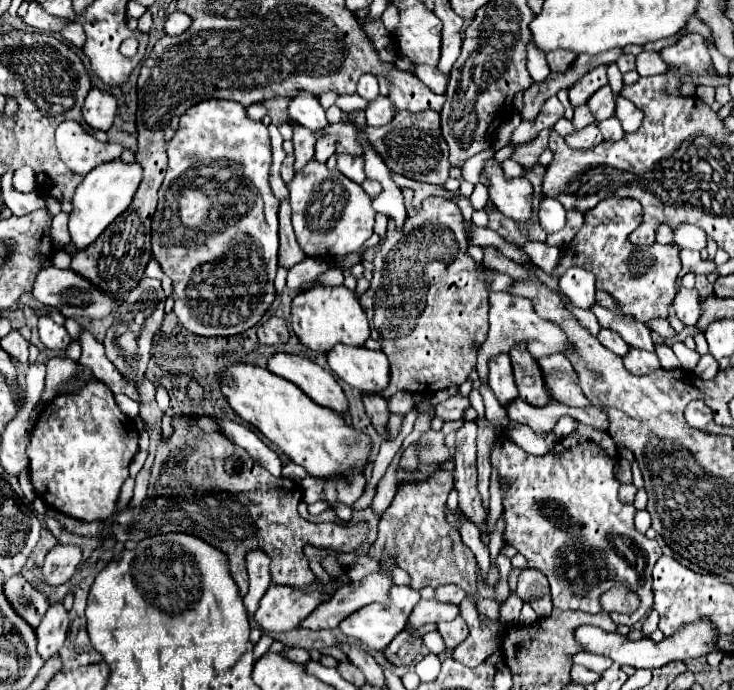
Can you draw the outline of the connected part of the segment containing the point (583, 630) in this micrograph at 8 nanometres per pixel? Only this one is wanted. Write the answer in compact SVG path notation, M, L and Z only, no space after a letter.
M701 619L697 623L685 625L673 637L665 637L661 643L653 643L651 639L629 641L627 637L623 637L619 633L609 633L609 631L603 631L603 629L593 627L593 625L581 625L575 631L575 639L579 641L579 645L585 651L609 657L617 665L633 665L633 667L647 667L647 669L663 667L665 663L671 663L671 661L677 661L677 659L683 661L683 659L689 659L689 657L707 655L709 651L715 649L713 647L713 639L715 637L717 637L717 633L715 633L715 627L713 627L713 623L709 619Z

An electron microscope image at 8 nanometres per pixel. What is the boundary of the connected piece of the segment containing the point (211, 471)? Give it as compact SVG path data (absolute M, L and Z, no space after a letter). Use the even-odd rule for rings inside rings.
M181 413L173 415L171 421L171 437L165 439L163 431L159 431L157 437L147 499L137 511L121 511L113 521L111 535L121 543L127 539L141 541L149 535L171 531L197 535L229 555L231 575L241 595L245 595L247 589L245 555L253 549L269 555L273 583L297 589L311 587L315 575L303 555L309 521L297 511L303 493L295 487L285 489L281 479L269 475L243 447L233 445L233 441L219 431L215 415L193 419ZM181 473L191 487L181 487Z

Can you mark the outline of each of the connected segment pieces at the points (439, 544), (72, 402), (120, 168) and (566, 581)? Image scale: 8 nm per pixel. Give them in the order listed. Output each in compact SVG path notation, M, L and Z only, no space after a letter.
M437 469L423 483L403 483L397 489L397 495L389 505L389 509L383 513L383 519L379 523L379 537L369 551L369 557L381 559L381 555L387 555L387 553L395 555L397 565L411 575L413 589L421 589L425 585L439 587L439 585L453 583L461 587L467 596L473 598L479 607L481 617L497 621L499 605L479 595L476 585L475 555L463 543L459 531L445 521L443 507L451 487L453 487L451 473L443 469Z
M97 377L89 379L83 387L79 387L71 395L55 397L49 403L49 407L45 407L43 413L39 415L31 431L31 441L27 445L29 475L37 497L43 499L47 507L81 521L107 519L115 511L121 485L129 477L129 463L133 461L139 449L137 439L139 439L139 433L135 429L135 421L121 413L113 393Z
M117 159L113 163L97 165L83 179L83 183L75 189L73 211L69 219L69 235L77 249L85 249L87 245L91 245L103 233L103 229L131 205L133 195L139 189L141 177L143 177L143 167L137 161L125 163L123 159Z
M575 421L575 431L557 441L557 445L543 457L535 457L517 447L507 435L497 437L491 445L491 467L499 473L499 489L503 495L503 539L523 553L529 567L539 569L547 575L551 585L553 605L557 609L579 609L587 613L599 613L599 595L607 591L615 581L627 581L631 589L641 597L641 607L633 615L611 613L611 619L619 625L625 623L633 627L651 611L653 591L651 591L651 569L661 557L661 547L657 541L647 539L633 525L635 507L623 505L617 497L619 481L615 479L615 465L619 451L611 435L603 429Z

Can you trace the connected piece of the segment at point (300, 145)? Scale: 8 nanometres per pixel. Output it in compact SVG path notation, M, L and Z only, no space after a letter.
M293 123L293 145L295 145L295 171L301 171L315 155L315 133L307 127Z

